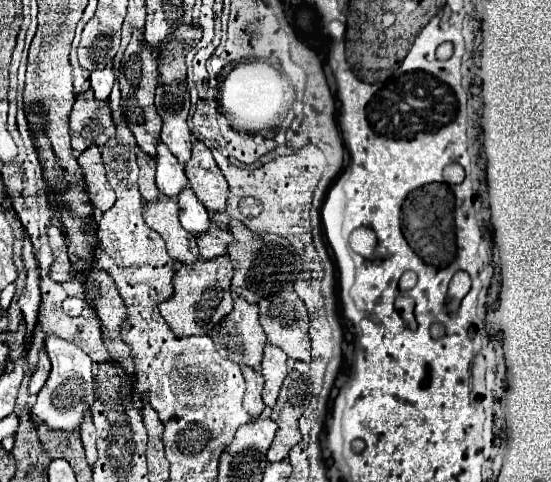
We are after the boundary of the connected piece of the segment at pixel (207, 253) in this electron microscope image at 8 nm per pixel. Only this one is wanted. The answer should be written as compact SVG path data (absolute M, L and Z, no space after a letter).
M212 224L202 236L196 236L196 242L200 248L200 256L204 260L210 260L214 256L222 256L228 252L228 244L232 242L232 236L228 230L222 230L216 224Z

